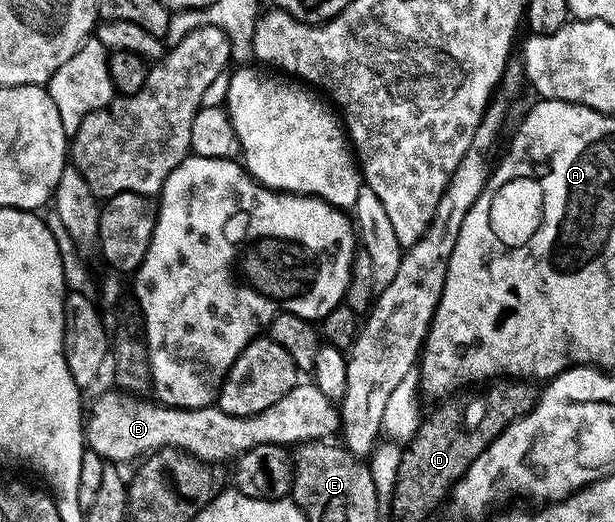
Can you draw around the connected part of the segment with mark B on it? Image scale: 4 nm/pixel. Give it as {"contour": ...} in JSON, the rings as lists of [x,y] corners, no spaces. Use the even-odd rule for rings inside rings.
{"contour":[[[297,384],[282,396],[282,400],[249,418],[222,412],[216,404],[197,410],[180,410],[177,406],[162,406],[152,400],[143,402],[143,397],[119,388],[111,389],[98,395],[92,407],[87,407],[84,424],[87,449],[98,452],[108,464],[135,463],[156,450],[169,448],[193,454],[202,462],[217,464],[227,458],[235,460],[258,444],[276,442],[279,446],[288,446],[315,442],[327,439],[341,429],[337,403],[327,398],[315,384]]]}

